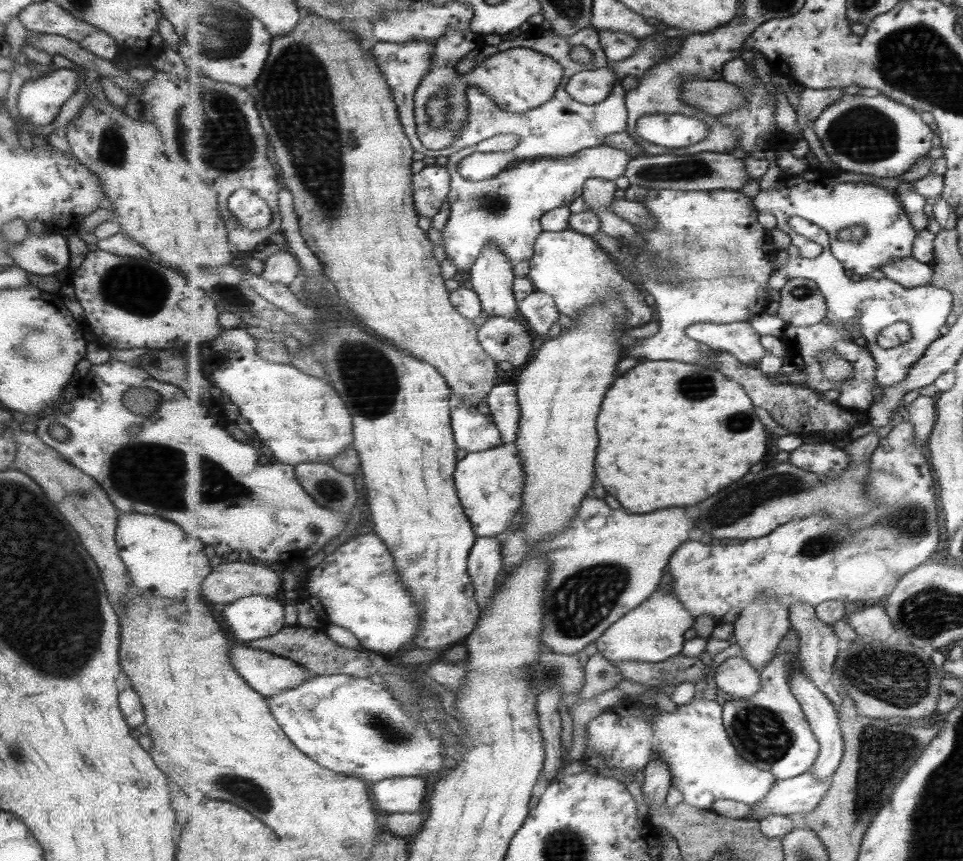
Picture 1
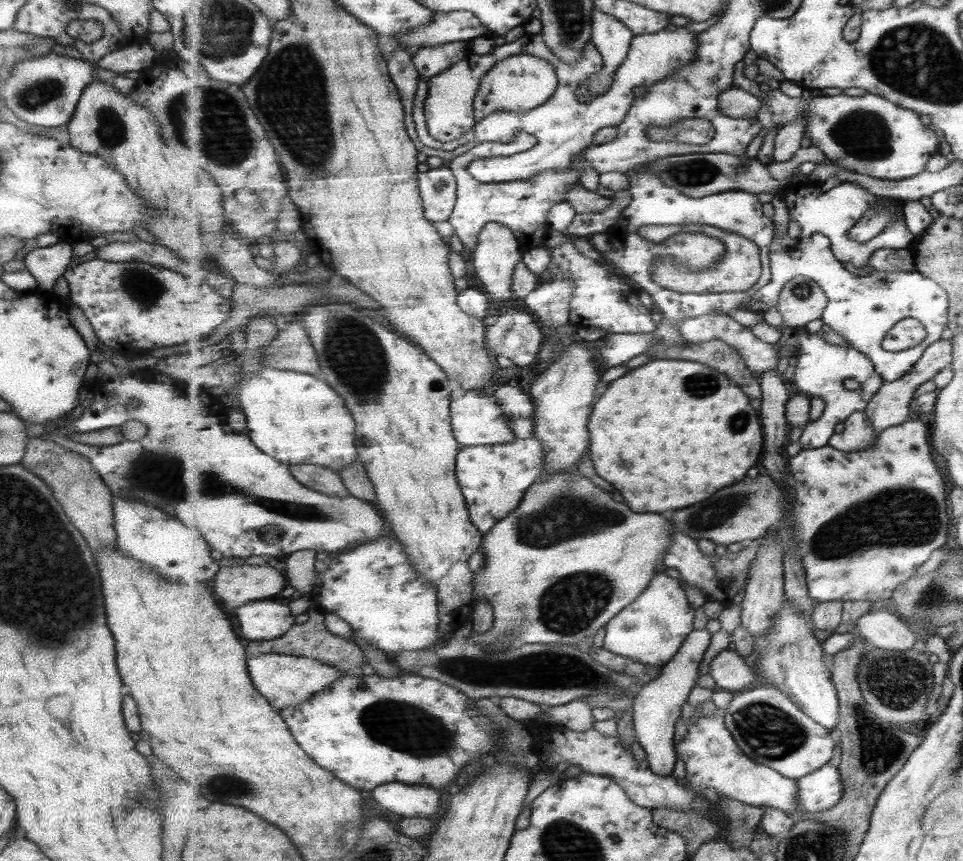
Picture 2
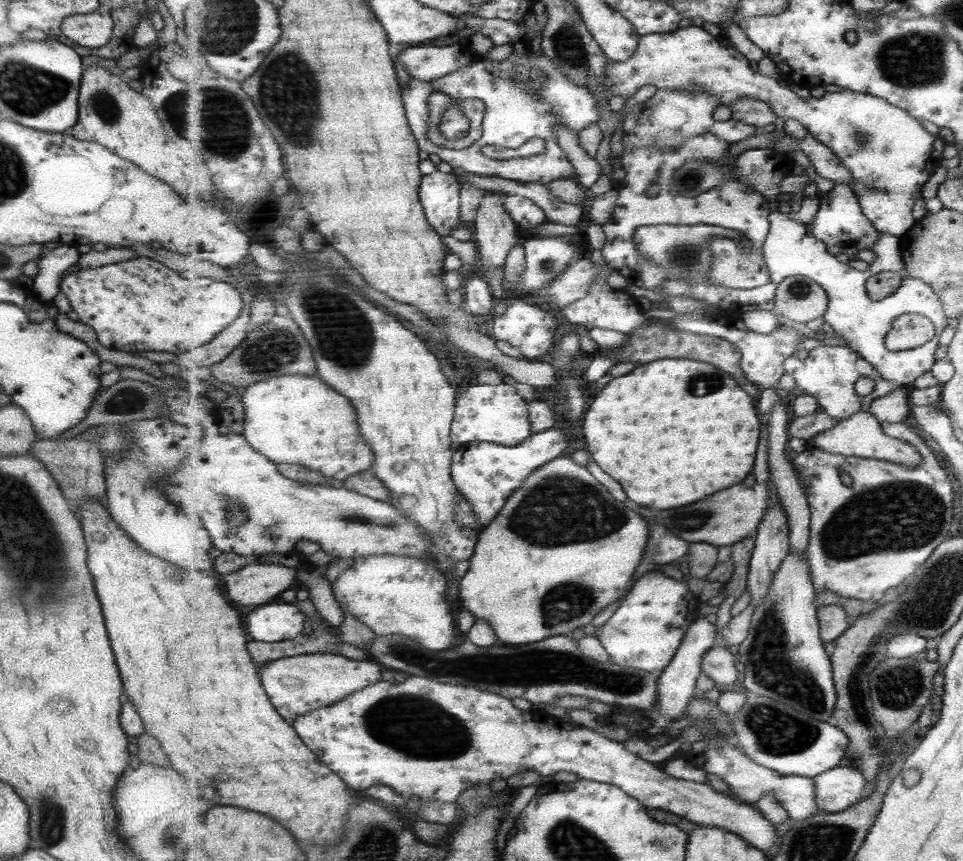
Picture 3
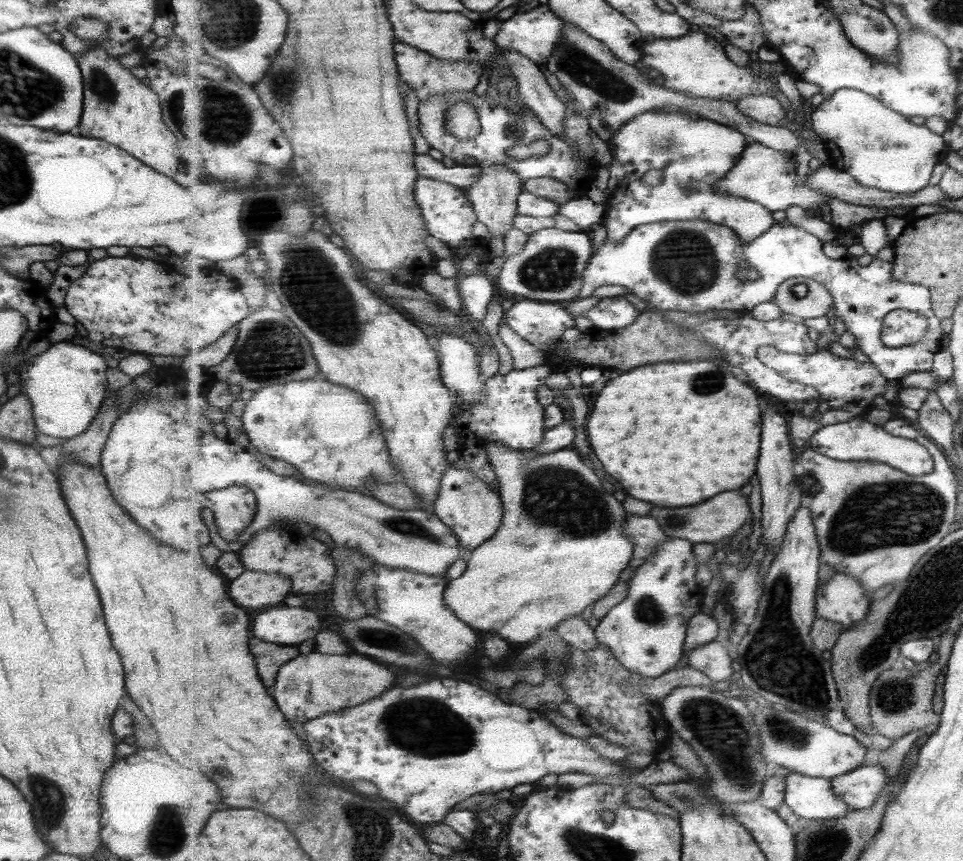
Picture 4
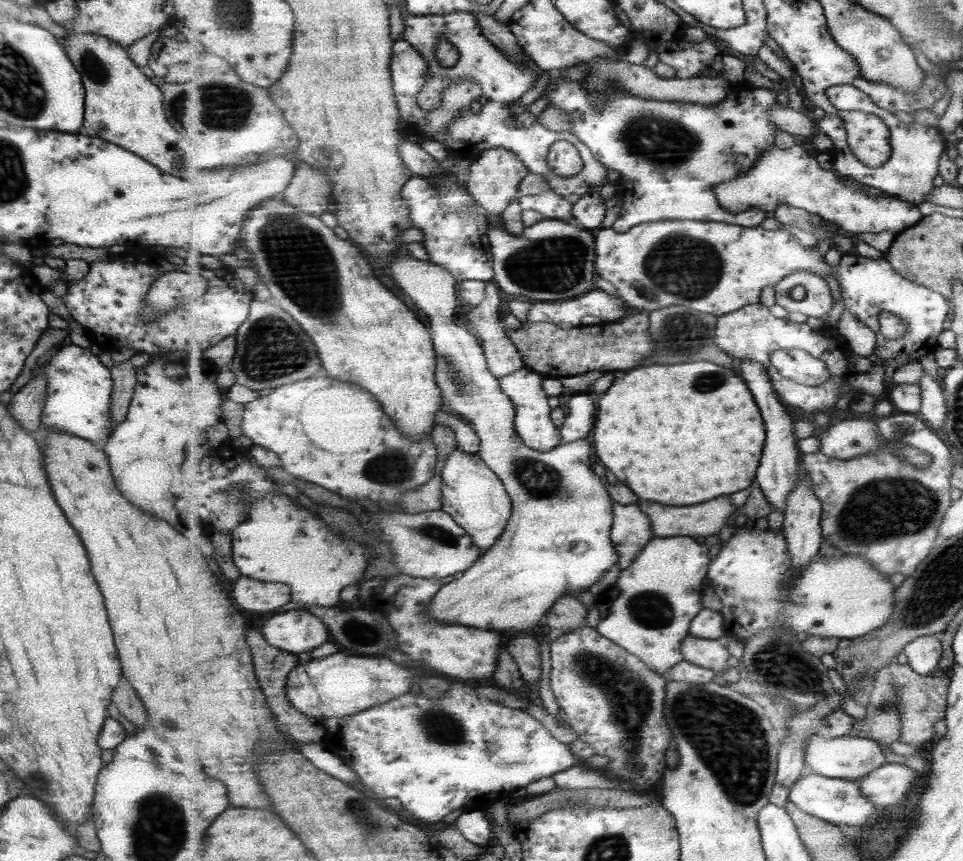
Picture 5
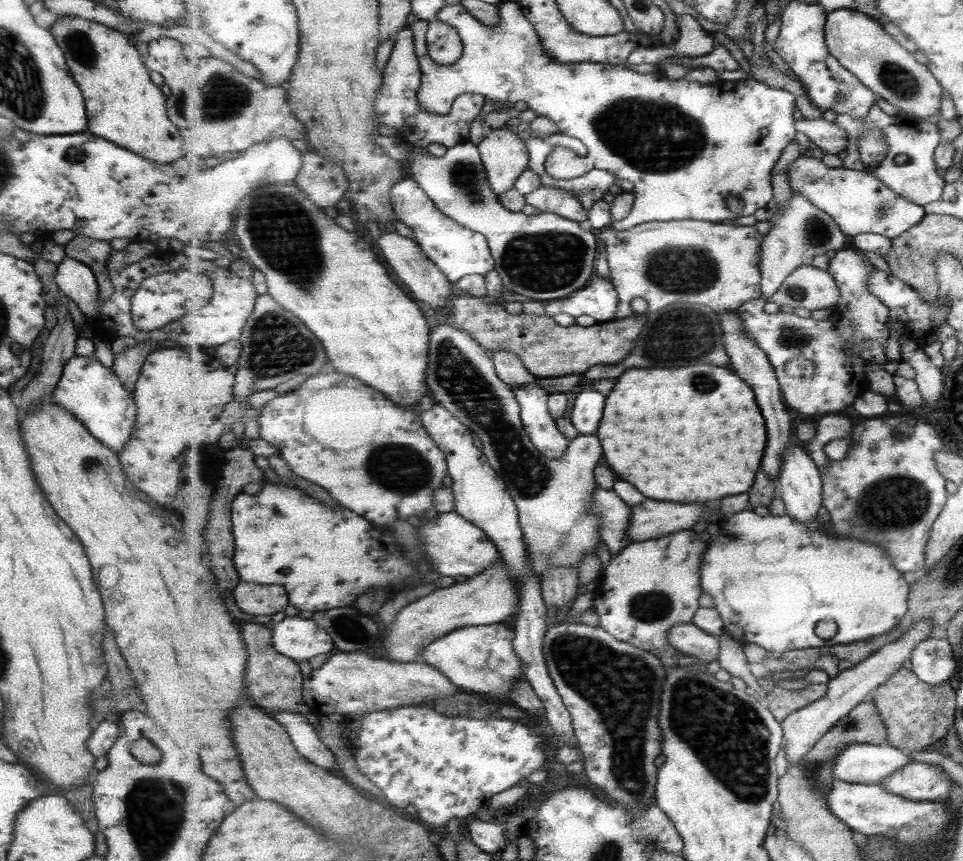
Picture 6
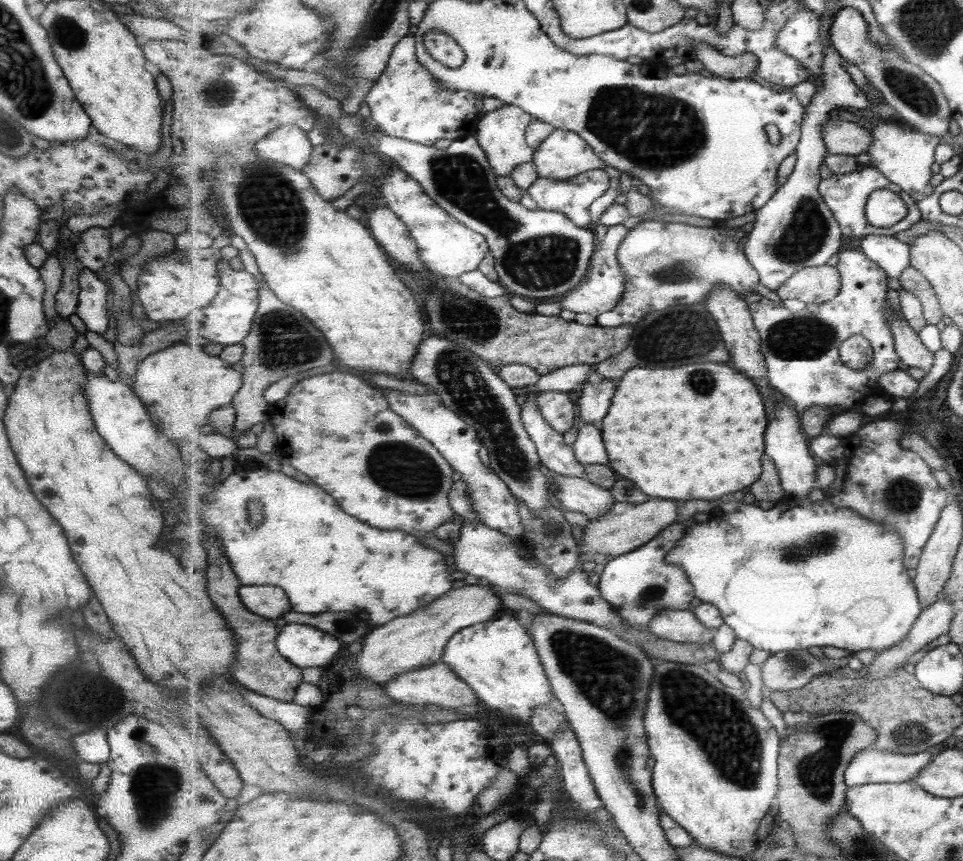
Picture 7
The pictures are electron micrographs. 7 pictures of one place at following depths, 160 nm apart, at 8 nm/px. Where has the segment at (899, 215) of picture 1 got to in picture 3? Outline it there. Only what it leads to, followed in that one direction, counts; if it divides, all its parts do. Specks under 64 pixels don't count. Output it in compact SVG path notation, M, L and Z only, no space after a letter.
M837 184L827 194L819 197L819 200L819 209L808 227L813 236L829 247L831 254L846 254L849 258L856 259L857 252L871 250L877 244L880 233L863 212L858 193L851 185Z

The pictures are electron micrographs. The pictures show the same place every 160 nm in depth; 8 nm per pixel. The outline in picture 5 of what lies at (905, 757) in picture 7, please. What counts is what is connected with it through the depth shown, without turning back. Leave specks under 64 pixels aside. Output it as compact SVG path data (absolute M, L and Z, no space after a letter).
M829 731L819 732L810 738L806 746L807 768L811 772L834 779L850 779L858 782L880 766L887 764L887 756L881 746L867 737L851 734L833 737Z

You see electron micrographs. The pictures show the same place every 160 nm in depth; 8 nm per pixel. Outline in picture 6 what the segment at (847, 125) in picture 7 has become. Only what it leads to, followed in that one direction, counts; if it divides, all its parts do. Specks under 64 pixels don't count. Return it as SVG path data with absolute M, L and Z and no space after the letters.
M797 117L795 128L805 134L811 142L820 147L823 153L840 154L848 148L847 132L834 122L823 119L807 120Z

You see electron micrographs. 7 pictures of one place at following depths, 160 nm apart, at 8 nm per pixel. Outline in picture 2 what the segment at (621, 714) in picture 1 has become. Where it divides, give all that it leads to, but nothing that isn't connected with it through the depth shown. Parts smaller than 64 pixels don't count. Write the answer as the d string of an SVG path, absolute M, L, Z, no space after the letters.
M716 709L710 717L701 716L693 725L689 723L687 733L677 745L678 757L685 764L684 782L699 794L703 789L714 788L720 795L758 807L778 808L801 820L805 811L798 801L798 779L783 776L774 768L748 757L727 728L726 714L726 710Z

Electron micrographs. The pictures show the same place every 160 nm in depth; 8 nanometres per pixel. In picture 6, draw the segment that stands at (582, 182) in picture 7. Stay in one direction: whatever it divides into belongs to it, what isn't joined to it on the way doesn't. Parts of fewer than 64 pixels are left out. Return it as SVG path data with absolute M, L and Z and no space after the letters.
M541 185L537 190L526 195L527 204L541 212L552 212L574 222L585 222L588 210L581 206L580 198L573 192L554 186Z

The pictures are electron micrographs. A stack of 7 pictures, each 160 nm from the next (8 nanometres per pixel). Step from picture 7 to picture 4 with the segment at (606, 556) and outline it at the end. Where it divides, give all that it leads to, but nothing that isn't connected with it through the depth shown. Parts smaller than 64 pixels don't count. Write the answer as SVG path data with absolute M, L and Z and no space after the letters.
M723 492L713 496L707 504L697 504L695 508L653 508L653 518L663 524L663 532L675 538L687 538L691 542L717 542L725 536L737 534L742 526L750 522L751 508L749 500L741 492Z

